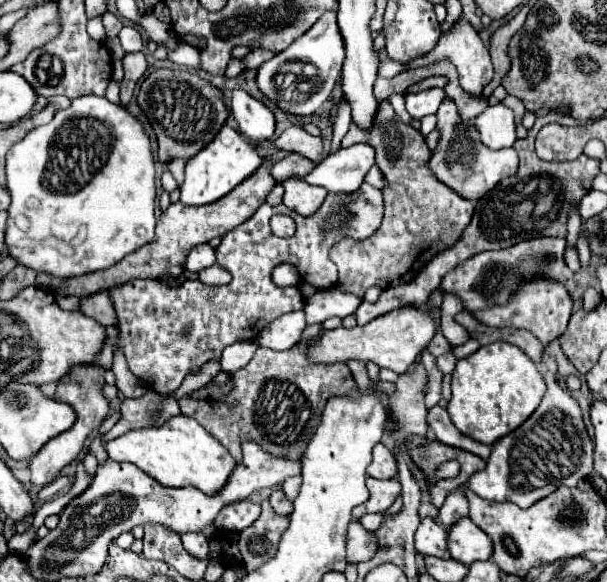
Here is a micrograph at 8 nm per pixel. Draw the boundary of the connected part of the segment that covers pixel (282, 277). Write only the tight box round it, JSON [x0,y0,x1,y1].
[272,264,300,286]

